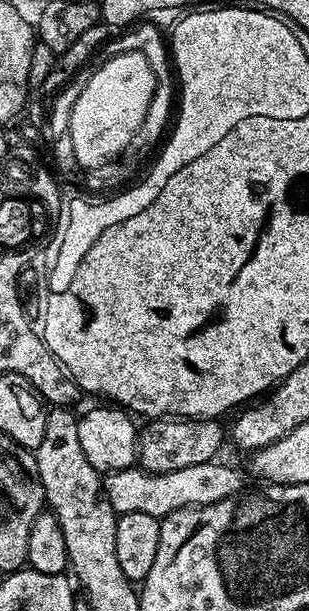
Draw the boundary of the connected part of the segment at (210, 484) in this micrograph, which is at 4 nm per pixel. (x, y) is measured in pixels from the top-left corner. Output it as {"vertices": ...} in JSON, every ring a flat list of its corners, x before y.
{"vertices":[[219,463,185,466,185,470,168,472,145,472,138,466,132,466,125,470,106,473,102,477,103,493,116,514,136,512,162,518,182,508,209,506,230,496,238,496,245,488,243,476,237,469]]}

